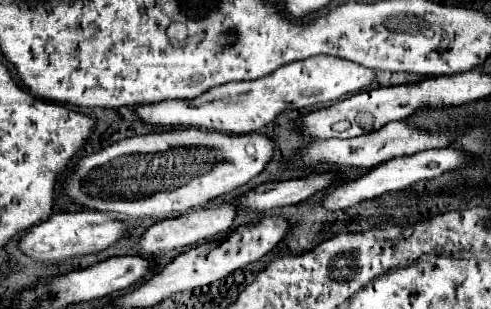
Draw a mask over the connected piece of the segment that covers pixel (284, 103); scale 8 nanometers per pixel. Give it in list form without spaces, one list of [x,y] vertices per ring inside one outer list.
[[[311,56],[277,68],[273,74],[257,80],[239,80],[215,86],[191,100],[163,100],[137,108],[137,114],[149,124],[165,126],[199,126],[207,130],[223,130],[229,134],[257,132],[289,108],[327,106],[337,98],[365,90],[375,80],[375,70],[337,56]]]

